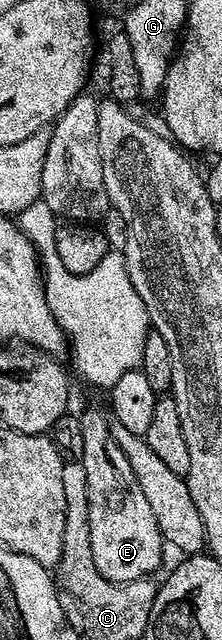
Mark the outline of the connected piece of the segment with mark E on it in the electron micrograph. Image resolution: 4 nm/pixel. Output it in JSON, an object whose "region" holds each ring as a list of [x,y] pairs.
{"region":[[[90,409],[80,417],[84,431],[84,455],[80,460],[86,480],[92,563],[96,563],[96,571],[109,581],[141,581],[154,575],[150,573],[156,572],[162,565],[162,532],[160,527],[156,527],[152,507],[140,492],[136,475],[132,475],[128,458],[112,439],[110,421],[103,413]]]}

